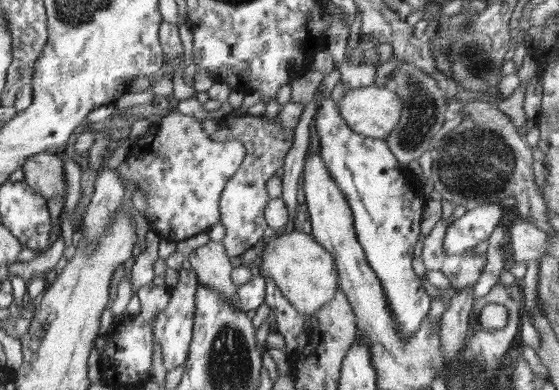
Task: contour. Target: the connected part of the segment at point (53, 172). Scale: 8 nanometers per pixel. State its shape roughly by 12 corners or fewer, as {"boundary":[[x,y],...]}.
{"boundary":[[44,151],[22,166],[26,181],[47,200],[66,197],[64,161]]}

